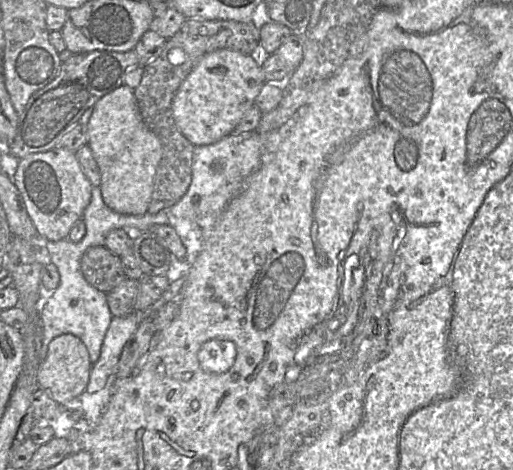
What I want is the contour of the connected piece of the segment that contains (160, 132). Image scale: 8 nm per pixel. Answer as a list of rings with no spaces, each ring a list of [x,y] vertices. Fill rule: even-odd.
[[[186,18],[180,30],[167,40],[161,54],[144,66],[141,82],[133,93],[142,119],[162,145],[162,158],[157,166],[147,213],[156,214],[175,205],[192,180],[194,145],[178,130],[172,112],[172,100],[180,85],[207,53],[230,49],[250,55],[258,45],[259,30],[252,22]]]

